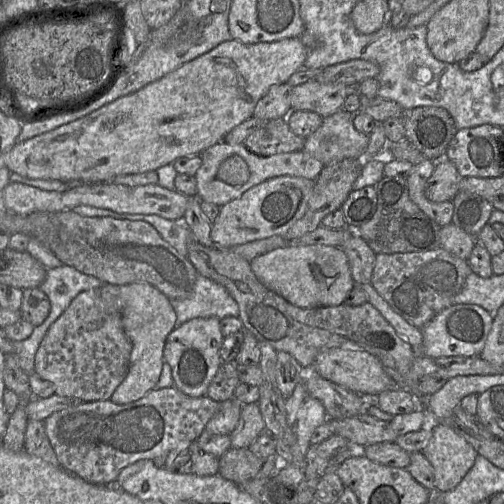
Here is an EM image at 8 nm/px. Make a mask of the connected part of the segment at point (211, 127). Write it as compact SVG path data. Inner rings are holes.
M299 38L281 39L273 42L260 42L246 44L235 39L223 42L209 52L183 64L161 79L146 85L140 90L116 99L115 101L100 107L92 113L64 124L54 130L40 134L23 142L17 142L4 154L4 162L11 173L19 174L31 179L59 180L64 183L100 183L110 182L118 175L138 174L147 171L155 171L158 168L172 164L183 156L200 155L205 149L221 142L225 136L237 125L252 117L258 101L268 92L273 85L285 84L292 74L303 68L306 59L306 49Z

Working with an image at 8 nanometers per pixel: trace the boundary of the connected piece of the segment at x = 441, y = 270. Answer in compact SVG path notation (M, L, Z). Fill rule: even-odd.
M441 248L427 252L376 254L370 283L394 312L422 329L437 314L453 305L453 298L471 273L467 260Z

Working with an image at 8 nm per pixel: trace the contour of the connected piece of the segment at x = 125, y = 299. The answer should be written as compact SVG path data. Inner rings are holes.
M139 282L126 285L104 283L101 290L117 296L123 329L132 343L127 375L110 397L113 403L127 404L142 398L155 388L164 364L165 342L168 335L176 328L177 315L169 299L148 283Z

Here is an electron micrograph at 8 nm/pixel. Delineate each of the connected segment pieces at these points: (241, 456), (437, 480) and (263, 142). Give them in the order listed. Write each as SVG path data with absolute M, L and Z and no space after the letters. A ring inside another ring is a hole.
M248 447L230 448L219 457L218 474L240 485L257 476L266 460L258 458Z
M437 423L421 453L434 469L434 486L440 492L454 489L473 467L477 452L450 426Z
M285 118L264 120L243 142L245 147L259 156L303 151L305 138L296 135Z

